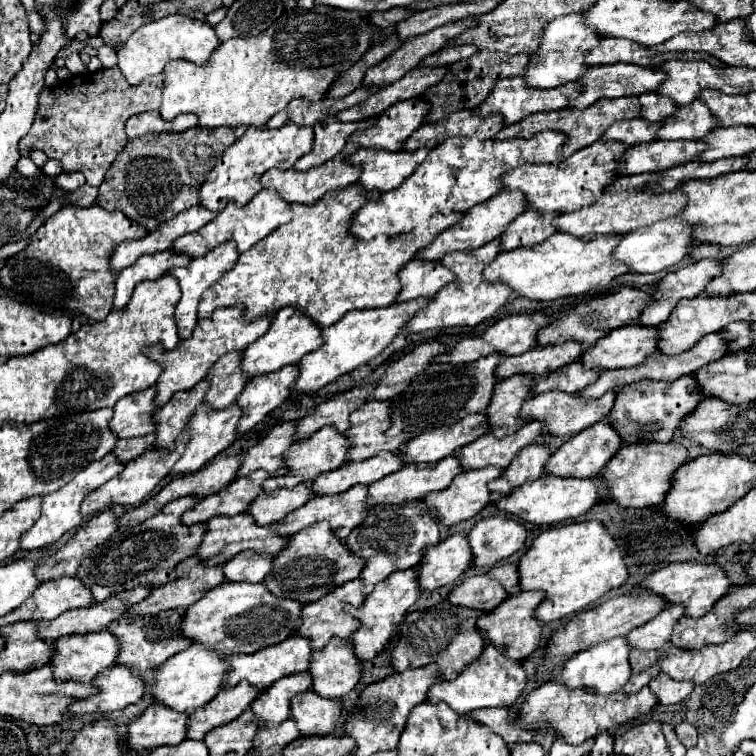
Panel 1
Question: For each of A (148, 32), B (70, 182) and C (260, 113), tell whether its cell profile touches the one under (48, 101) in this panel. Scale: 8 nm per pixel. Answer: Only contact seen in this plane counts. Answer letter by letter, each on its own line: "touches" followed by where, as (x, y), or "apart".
A: touches (131, 83)
B: touches (77, 171)
C: touches (161, 92)

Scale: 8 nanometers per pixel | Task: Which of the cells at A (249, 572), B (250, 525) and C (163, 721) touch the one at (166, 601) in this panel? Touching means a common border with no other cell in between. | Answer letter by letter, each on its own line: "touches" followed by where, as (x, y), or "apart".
A: touches (224, 572)
B: touches (206, 562)
C: apart

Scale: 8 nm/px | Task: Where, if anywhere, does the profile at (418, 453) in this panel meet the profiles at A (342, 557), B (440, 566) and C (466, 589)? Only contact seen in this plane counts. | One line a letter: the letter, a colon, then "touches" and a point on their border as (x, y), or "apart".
A: apart
B: apart
C: apart

